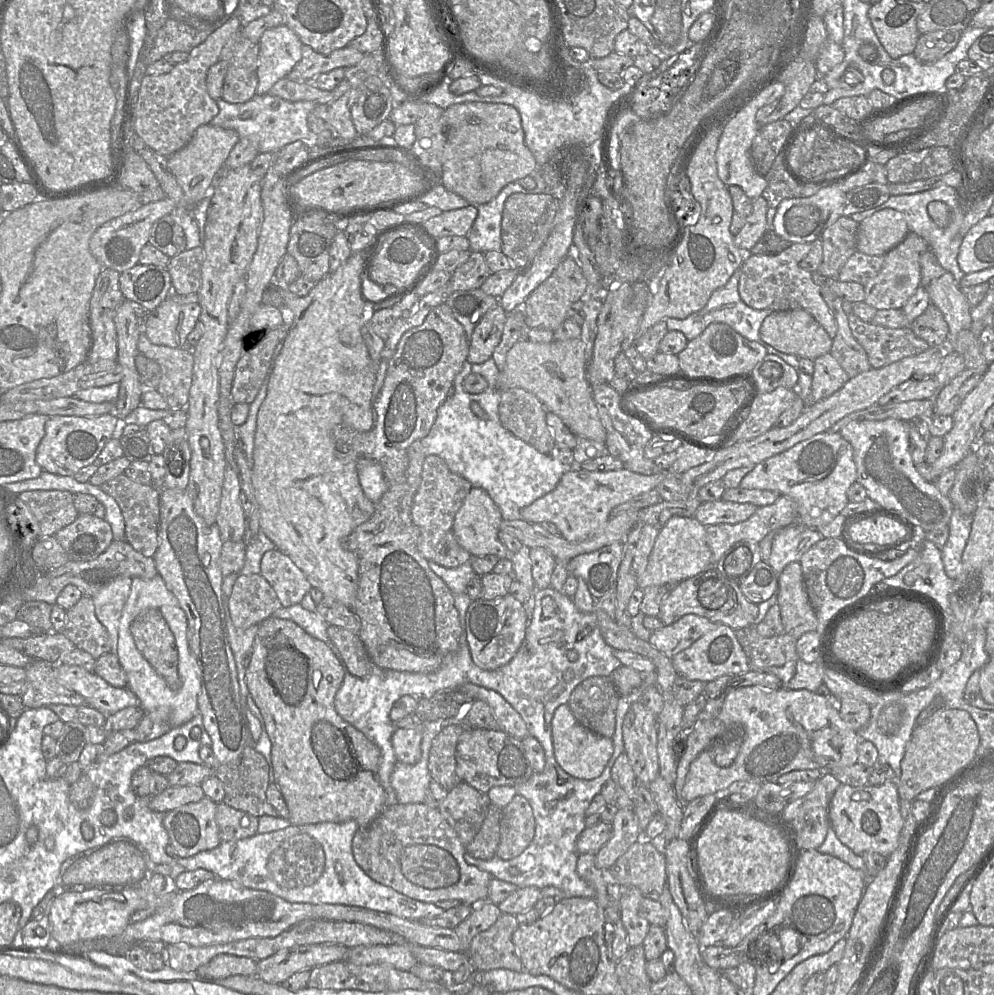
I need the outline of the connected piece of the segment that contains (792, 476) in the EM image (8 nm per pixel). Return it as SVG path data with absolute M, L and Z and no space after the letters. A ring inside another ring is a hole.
M826 431L772 456L741 480L744 489L769 490L788 496L797 504L797 525L817 529L830 523L848 504L847 491L857 481L853 450L841 434Z

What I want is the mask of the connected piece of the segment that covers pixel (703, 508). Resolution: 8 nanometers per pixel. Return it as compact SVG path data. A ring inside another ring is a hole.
M720 499L701 503L694 518L704 526L736 524L749 519L757 508L750 503L735 503Z

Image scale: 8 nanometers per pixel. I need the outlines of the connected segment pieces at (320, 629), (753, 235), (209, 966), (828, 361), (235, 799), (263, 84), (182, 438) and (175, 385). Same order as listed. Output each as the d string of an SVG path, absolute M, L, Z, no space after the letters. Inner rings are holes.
M301 604L281 607L279 610L275 611L272 616L293 621L312 637L327 644L331 644L327 634L329 625L317 612L305 610Z
M762 196L753 200L752 213L740 232L733 236L734 244L740 250L751 250L763 236L767 228L768 208L768 203Z
M221 954L201 965L196 973L202 979L219 979L233 975L256 976L257 960L247 957Z
M831 353L816 358L812 375L810 405L837 392L849 379L848 374Z
M246 746L241 756L228 764L218 765L215 776L222 782L225 790L223 803L229 807L249 813L257 818L262 816L280 817L267 801L266 792L270 784L269 765L265 757L254 747Z
M287 25L267 29L259 41L257 95L268 94L272 86L290 71L302 58L298 35Z
M185 427L171 430L162 455L165 459L163 487L186 490L190 475L191 449Z
M141 331L139 335L137 346L139 353L160 365L162 376L156 390L167 401L169 408L182 409L186 411L189 400L189 391L193 379L193 355L182 348L171 348L165 345L155 345L148 339L144 331Z

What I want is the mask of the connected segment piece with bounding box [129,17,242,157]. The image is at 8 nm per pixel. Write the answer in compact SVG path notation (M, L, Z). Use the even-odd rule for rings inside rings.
M229 17L225 23L215 28L206 40L194 47L189 52L187 61L175 64L173 69L165 74L146 75L139 89L139 94L132 105L129 115L129 124L134 124L134 132L154 151L169 157L182 149L191 140L196 129L209 122L219 113L217 102L210 97L206 88L206 75L209 68L220 60L220 54L230 39L230 37L239 32L241 22L237 17Z

